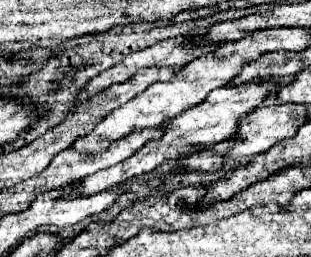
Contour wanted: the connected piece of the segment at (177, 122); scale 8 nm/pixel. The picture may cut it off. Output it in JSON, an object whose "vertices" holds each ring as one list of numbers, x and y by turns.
{"vertices":[[252,81,252,83,244,83,244,85,238,85,238,87,220,87,220,89,214,89,206,101,198,103,198,105,192,105,188,109,184,109,180,115,168,119,162,123,162,137,156,139,156,141,148,141,144,147,140,147,140,151,136,151,132,157,124,159,122,163,114,165,114,167,108,167,108,169,102,169,86,179,80,179,72,193,68,195,70,199,78,199,78,197,84,197,84,195,94,195,94,193,100,193,100,191,106,191,106,189,112,189,120,183,124,183,126,179,130,177,136,177,136,175,142,175,142,173,148,173,148,171,154,171,158,165,162,165,166,159,176,159,176,157,188,157,190,153,194,151,200,151,200,149,210,149,214,147,218,141,224,141,224,139,230,139,234,133,236,133,236,127,238,127,238,119,256,109,264,99,266,95,274,91,274,81,272,83,258,83,258,81]]}

